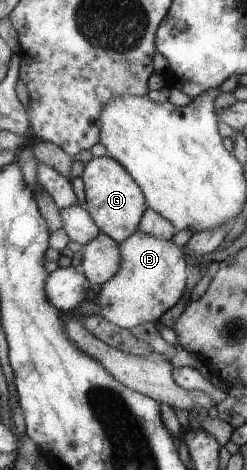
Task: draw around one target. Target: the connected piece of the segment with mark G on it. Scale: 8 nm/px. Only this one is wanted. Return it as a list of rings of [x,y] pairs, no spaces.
[[[105,154],[104,156],[93,157],[86,163],[80,178],[84,183],[86,201],[84,207],[89,210],[98,225],[98,229],[118,244],[126,241],[132,233],[138,230],[142,216],[148,211],[145,194],[141,186],[134,181],[133,175],[121,162]]]

